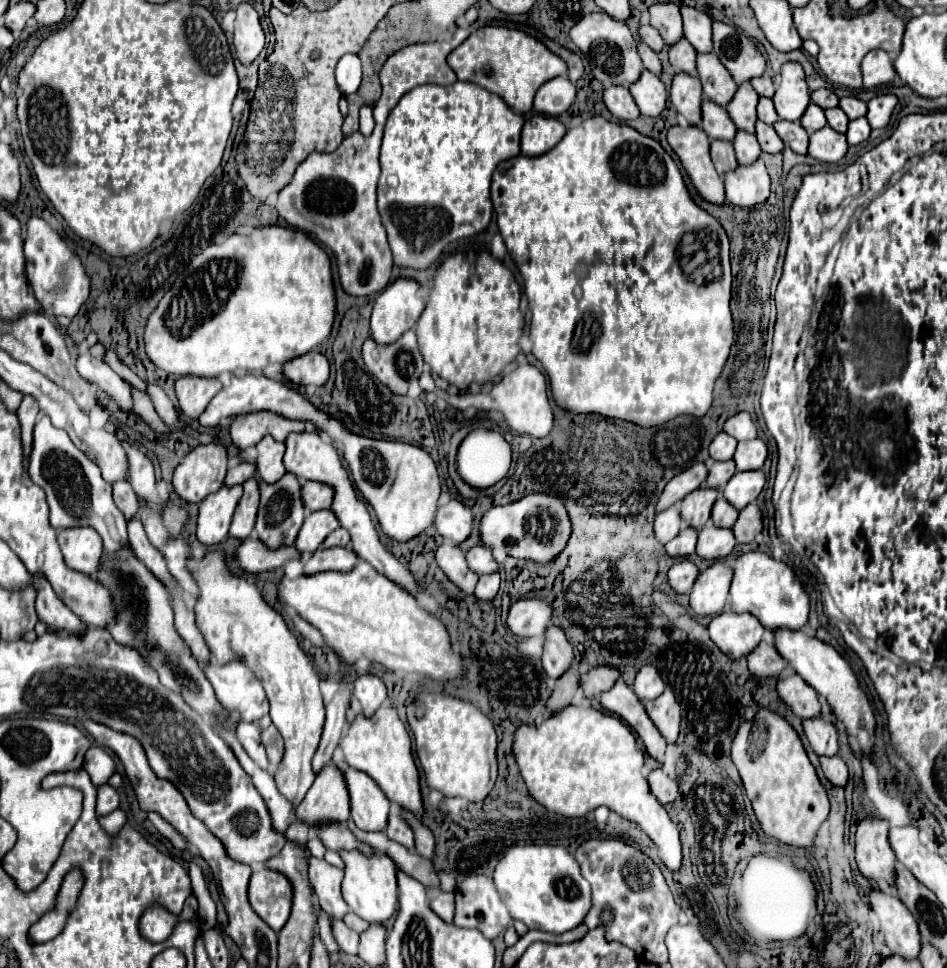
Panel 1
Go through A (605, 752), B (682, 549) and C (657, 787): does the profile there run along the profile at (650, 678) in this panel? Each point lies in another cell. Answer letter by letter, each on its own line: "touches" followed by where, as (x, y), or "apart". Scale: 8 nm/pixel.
A: apart
B: apart
C: apart

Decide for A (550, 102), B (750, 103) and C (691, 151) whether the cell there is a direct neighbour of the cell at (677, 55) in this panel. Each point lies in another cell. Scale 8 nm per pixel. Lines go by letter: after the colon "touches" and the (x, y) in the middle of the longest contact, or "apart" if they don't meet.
A: apart
B: apart
C: apart

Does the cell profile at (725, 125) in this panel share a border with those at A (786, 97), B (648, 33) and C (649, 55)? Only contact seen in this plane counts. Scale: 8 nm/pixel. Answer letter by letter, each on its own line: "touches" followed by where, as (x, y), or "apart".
A: apart
B: apart
C: apart

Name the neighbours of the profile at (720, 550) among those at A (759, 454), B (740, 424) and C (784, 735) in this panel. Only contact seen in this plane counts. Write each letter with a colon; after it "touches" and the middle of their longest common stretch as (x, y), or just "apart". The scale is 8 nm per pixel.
A: apart
B: apart
C: apart

